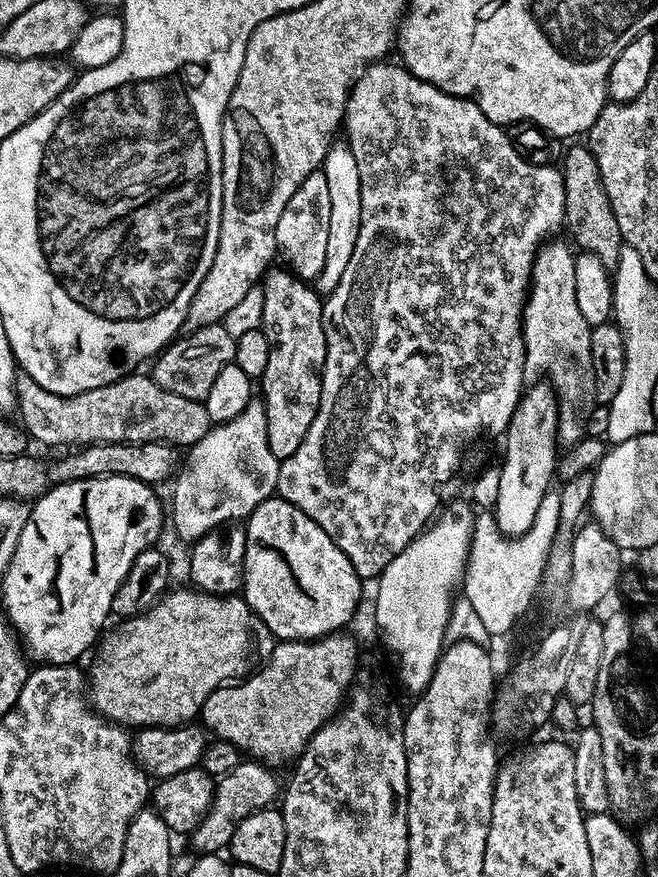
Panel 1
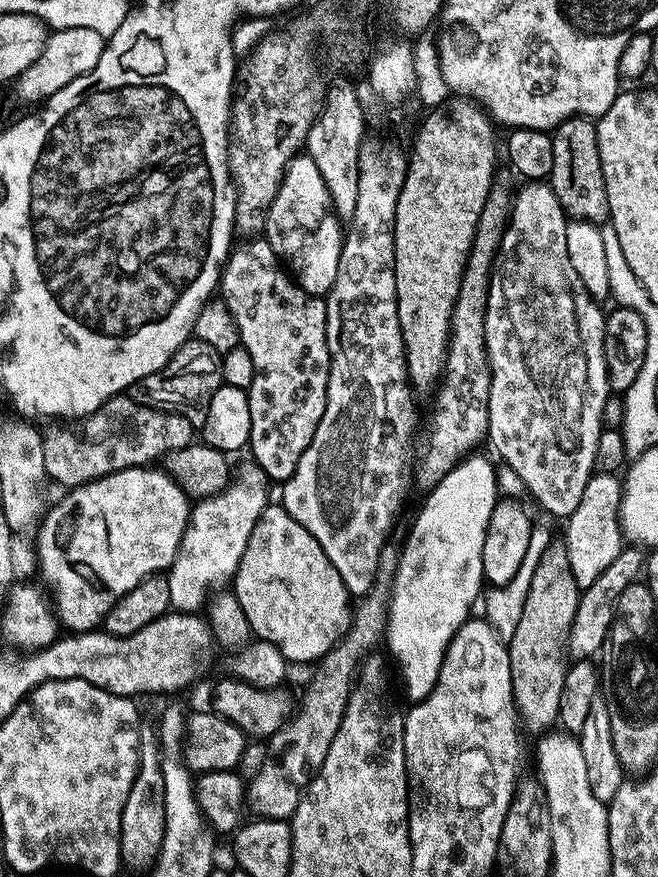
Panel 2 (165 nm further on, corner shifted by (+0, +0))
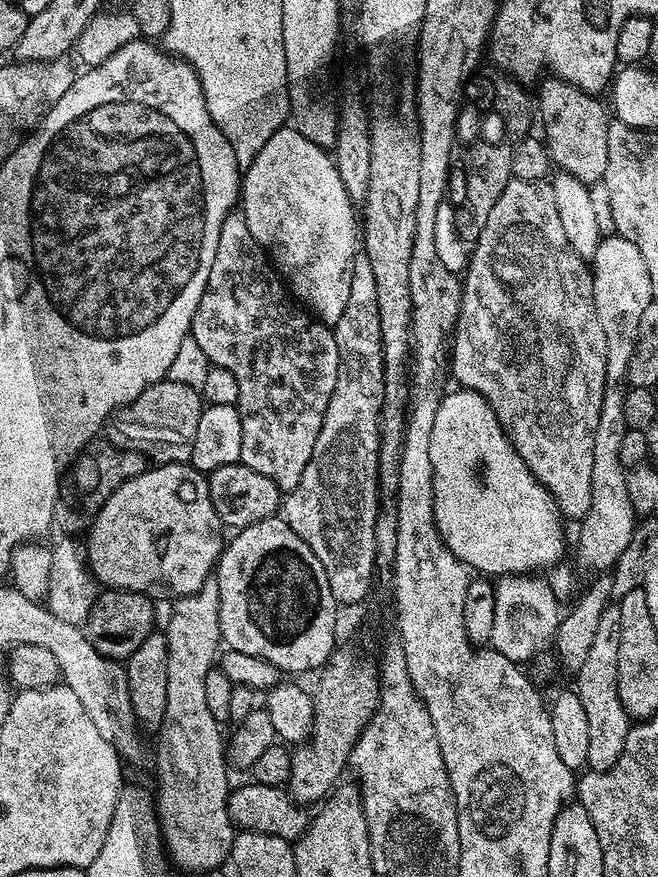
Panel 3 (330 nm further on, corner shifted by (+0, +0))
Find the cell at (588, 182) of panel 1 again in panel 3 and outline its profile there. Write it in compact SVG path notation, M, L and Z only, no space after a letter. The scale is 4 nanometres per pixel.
M544 78L539 81L538 124L544 127L542 139L548 148L548 157L559 171L574 174L578 182L592 185L603 181L606 174L606 134L610 112L599 104L597 97L584 92L565 80Z

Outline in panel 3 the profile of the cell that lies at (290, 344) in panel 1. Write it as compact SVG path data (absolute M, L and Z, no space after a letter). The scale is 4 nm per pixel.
M234 210L230 214L226 214L226 222L222 222L222 231L218 234L218 250L214 253L214 266L210 266L210 278L206 282L202 302L198 302L198 310L194 310L190 336L191 339L198 342L198 346L202 346L202 352L206 354L209 365L230 370L230 374L234 374L234 378L238 378L236 407L239 408L242 418L240 463L250 466L250 470L258 470L258 474L266 474L266 478L270 478L270 482L274 482L274 486L278 486L281 493L287 494L294 491L298 482L302 482L302 470L306 470L306 462L310 462L310 458L314 454L314 442L318 442L318 434L322 430L322 422L326 418L326 406L330 402L330 394L334 394L334 382L338 382L338 366L340 365L338 342L335 331L329 325L313 318L303 307L297 306L290 299L285 281L278 275L271 259L266 255L264 247L256 241L254 234L250 234L250 226L246 226L243 211Z

